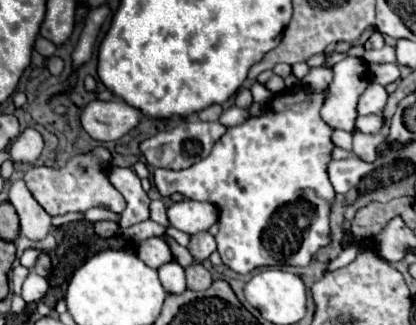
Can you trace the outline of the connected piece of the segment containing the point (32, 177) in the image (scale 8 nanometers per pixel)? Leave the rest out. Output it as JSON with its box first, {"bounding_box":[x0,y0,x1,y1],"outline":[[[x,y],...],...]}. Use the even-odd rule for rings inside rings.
{"bounding_box":[24,147,126,215],"outline":[[[102,147],[94,149],[88,155],[76,155],[72,157],[64,167],[32,167],[26,175],[24,181],[34,195],[34,199],[46,209],[48,215],[66,215],[70,211],[74,213],[84,213],[92,207],[104,207],[112,213],[122,213],[126,207],[124,197],[110,185],[108,175],[102,171],[104,165],[110,163],[110,153]]]}

